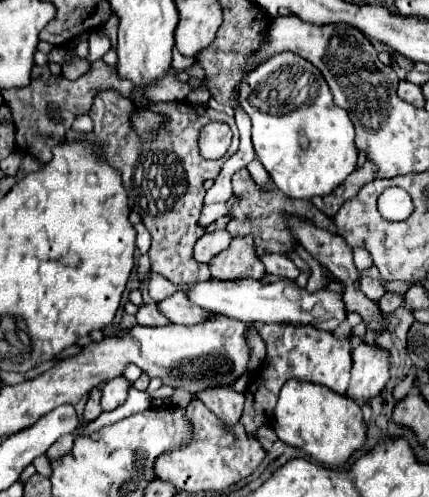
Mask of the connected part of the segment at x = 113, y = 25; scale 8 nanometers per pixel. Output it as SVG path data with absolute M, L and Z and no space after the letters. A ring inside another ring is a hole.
M113 14L109 20L107 20L107 24L101 28L107 36L109 36L109 40L111 40L111 44L113 44L113 48L117 46L117 26L119 26L119 20L117 20L117 16Z

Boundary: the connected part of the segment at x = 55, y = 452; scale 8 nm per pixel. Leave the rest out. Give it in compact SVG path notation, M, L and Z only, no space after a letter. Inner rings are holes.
M67 434L67 436L63 436L63 438L59 438L49 450L47 450L47 456L51 458L51 460L55 460L55 458L61 458L63 454L67 454L69 450L71 450L71 446L73 446L73 440L75 440L75 436L73 434Z

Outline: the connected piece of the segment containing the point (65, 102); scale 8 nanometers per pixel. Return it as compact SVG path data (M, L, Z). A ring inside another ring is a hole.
M103 60L93 62L91 70L77 78L77 80L67 80L63 76L53 76L49 72L49 66L33 66L31 70L31 82L25 88L19 90L5 90L3 100L5 106L9 106L11 114L13 114L13 122L15 122L15 146L27 154L31 154L33 158L37 158L41 164L51 160L51 148L55 144L61 144L65 140L65 132L71 128L73 120L77 114L87 114L91 108L93 98L103 92L115 88L119 90L119 94L123 96L131 96L135 86L131 86L131 82L119 78L117 70L107 66Z

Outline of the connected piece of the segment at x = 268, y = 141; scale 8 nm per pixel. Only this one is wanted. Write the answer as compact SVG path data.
M293 52L277 54L249 72L237 90L253 124L255 156L289 198L327 196L355 170L357 148L349 114L333 104L323 74L311 62Z

